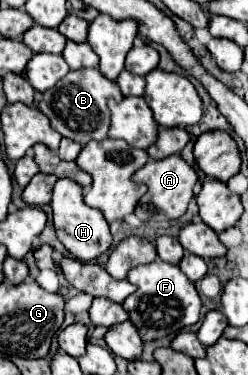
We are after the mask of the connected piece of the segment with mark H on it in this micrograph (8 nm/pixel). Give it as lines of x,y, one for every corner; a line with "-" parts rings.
58,180
54,184
50,206
54,210
54,230
56,230
58,240
78,260
90,262
90,260
98,258
100,254
104,254
112,246
112,234
110,234
108,222
104,220
104,216
102,216
102,212
98,208
90,208
90,206
84,204
82,186
78,186
76,182

